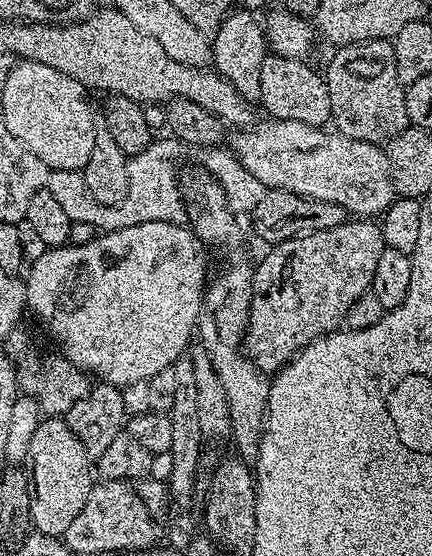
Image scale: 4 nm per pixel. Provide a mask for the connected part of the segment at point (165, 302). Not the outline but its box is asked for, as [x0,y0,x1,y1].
[24,222,209,386]

